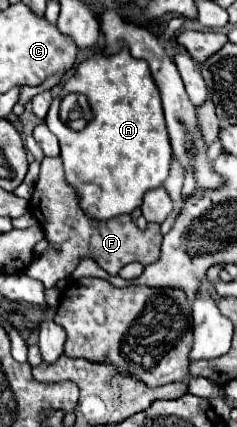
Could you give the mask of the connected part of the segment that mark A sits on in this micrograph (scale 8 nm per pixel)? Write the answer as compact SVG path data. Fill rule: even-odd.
M126 49L110 57L98 53L82 61L54 97L46 125L60 141L66 181L78 191L82 209L94 219L108 221L116 215L132 213L142 205L144 193L160 187L168 177L172 149L160 93L148 63L134 59ZM68 93L82 93L92 105L94 119L82 131L72 131L58 117L60 99Z

